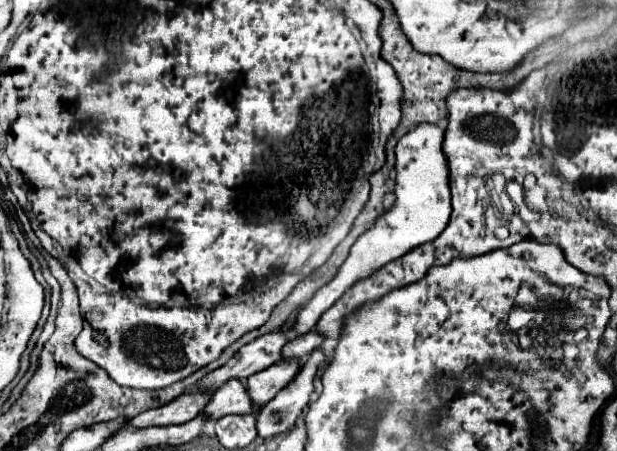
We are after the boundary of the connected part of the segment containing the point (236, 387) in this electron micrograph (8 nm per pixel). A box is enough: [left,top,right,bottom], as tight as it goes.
[203,379,259,421]

